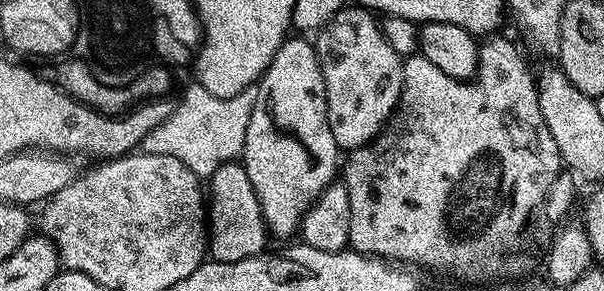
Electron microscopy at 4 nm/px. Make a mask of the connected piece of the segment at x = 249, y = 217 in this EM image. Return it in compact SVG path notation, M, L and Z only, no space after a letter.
M239 162L225 163L208 183L208 253L218 263L259 255L270 241L258 195Z

